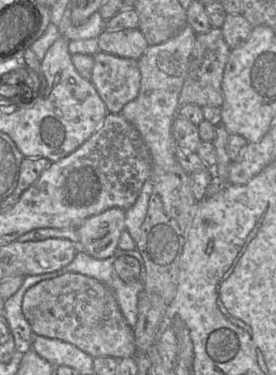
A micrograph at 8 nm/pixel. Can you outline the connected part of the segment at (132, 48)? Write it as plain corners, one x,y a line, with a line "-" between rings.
138,29
103,30
97,40
101,52
135,60
149,47

